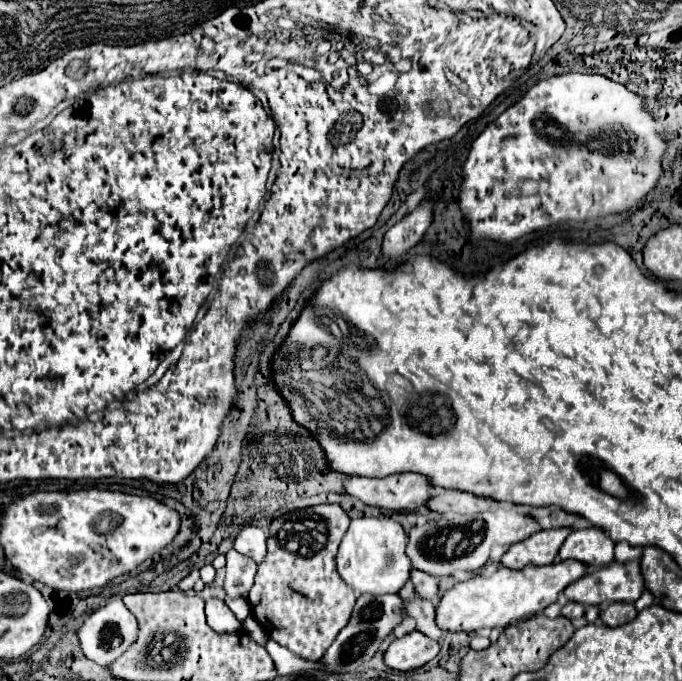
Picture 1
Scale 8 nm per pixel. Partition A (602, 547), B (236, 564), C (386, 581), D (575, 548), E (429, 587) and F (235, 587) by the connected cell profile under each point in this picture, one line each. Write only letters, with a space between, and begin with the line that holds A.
A D
B F
C
E

